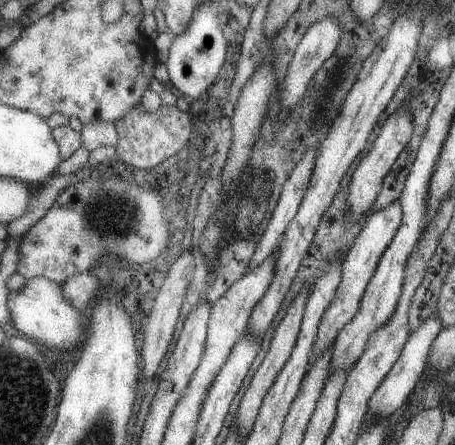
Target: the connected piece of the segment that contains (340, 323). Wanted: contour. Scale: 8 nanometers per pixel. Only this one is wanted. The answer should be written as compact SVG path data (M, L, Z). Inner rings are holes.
M399 197L389 205L386 205L386 207L378 209L372 216L366 217L364 228L356 237L343 262L342 280L336 289L332 302L327 305L326 312L319 324L318 336L309 358L309 367L328 346L334 345L335 338L339 335L339 332L351 322L352 317L359 311L360 299L363 298L364 291L372 275L375 274L384 251L387 251L387 248L391 246L395 236L398 234L399 228L403 224L402 220L403 205Z

